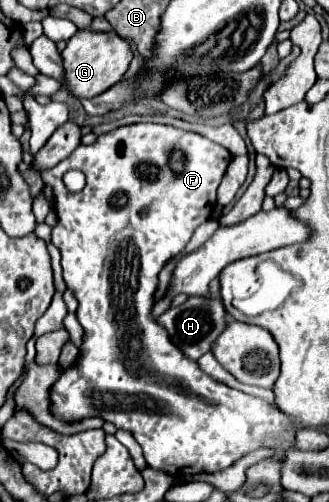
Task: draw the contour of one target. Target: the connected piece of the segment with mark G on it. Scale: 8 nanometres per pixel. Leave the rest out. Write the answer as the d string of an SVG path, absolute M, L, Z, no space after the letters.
M78 30L60 52L64 66L64 88L74 98L94 98L96 94L110 88L110 84L118 82L132 60L130 46L116 32L90 32Z

